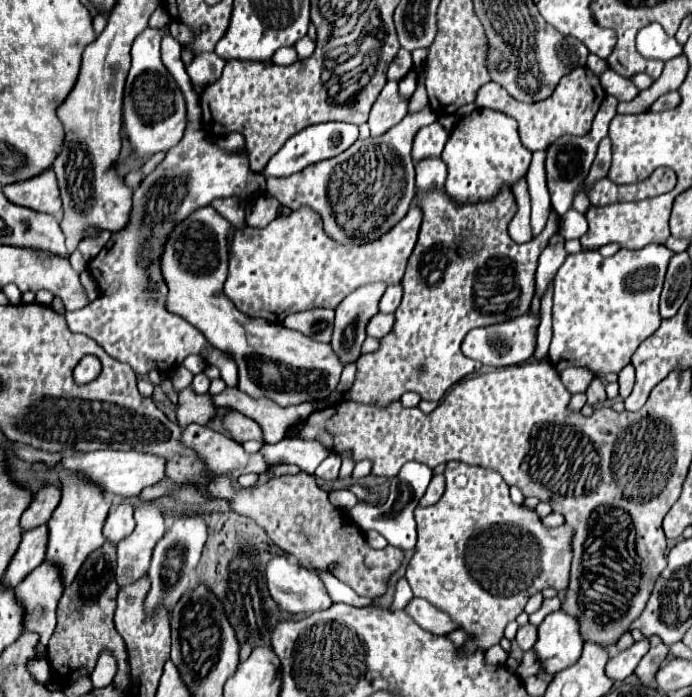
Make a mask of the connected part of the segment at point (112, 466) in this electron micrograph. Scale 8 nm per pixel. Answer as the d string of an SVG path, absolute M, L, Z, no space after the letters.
M97 450L91 454L73 454L69 458L63 458L61 466L101 484L107 494L119 494L119 496L127 498L127 496L137 496L143 488L153 486L155 482L161 482L165 478L165 462L167 460L163 456L143 454L143 452L135 452L135 450L131 450L131 452Z

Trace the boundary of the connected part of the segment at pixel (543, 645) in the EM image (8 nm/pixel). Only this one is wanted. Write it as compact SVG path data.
M563 610L551 612L539 626L539 640L533 650L543 662L547 674L557 674L567 666L573 666L581 656L585 640L579 632L579 620Z

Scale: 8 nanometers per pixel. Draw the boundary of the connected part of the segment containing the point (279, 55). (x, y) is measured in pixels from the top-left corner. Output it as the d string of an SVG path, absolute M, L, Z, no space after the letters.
M291 46L291 48L279 48L279 50L273 54L273 58L271 58L273 64L281 64L281 66L293 64L295 60L297 60L297 52L295 52L293 46Z

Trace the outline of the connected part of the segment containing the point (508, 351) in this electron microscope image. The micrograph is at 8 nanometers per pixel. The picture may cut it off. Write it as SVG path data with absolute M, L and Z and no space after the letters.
M527 312L527 314L523 314L519 318L513 318L513 320L505 320L505 322L493 324L493 326L485 326L485 328L475 328L465 336L465 340L461 344L461 350L467 358L473 358L473 360L481 360L483 352L485 352L485 366L523 364L533 356L539 322L541 322L539 312Z

